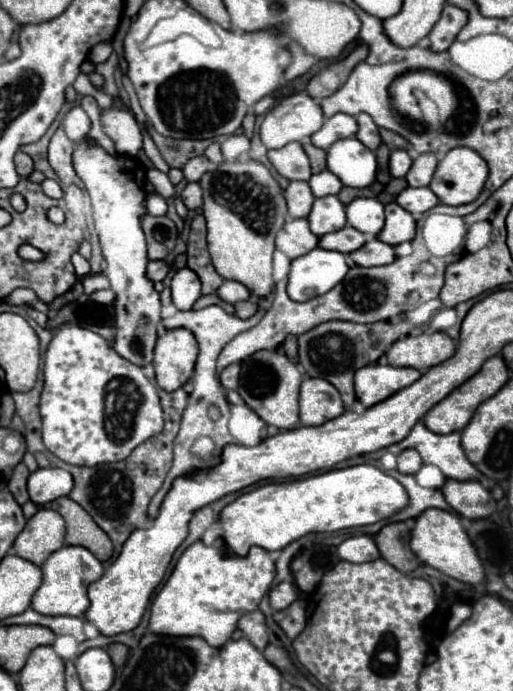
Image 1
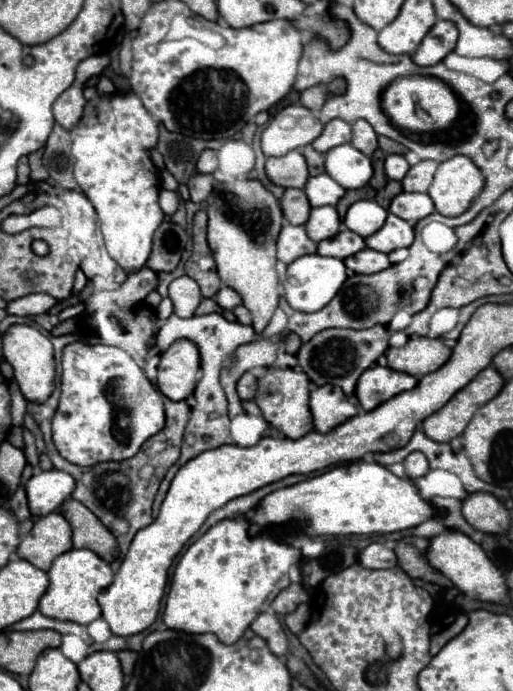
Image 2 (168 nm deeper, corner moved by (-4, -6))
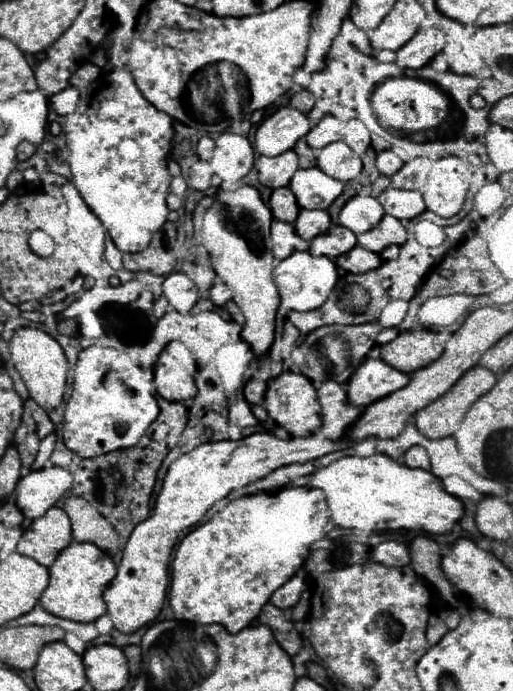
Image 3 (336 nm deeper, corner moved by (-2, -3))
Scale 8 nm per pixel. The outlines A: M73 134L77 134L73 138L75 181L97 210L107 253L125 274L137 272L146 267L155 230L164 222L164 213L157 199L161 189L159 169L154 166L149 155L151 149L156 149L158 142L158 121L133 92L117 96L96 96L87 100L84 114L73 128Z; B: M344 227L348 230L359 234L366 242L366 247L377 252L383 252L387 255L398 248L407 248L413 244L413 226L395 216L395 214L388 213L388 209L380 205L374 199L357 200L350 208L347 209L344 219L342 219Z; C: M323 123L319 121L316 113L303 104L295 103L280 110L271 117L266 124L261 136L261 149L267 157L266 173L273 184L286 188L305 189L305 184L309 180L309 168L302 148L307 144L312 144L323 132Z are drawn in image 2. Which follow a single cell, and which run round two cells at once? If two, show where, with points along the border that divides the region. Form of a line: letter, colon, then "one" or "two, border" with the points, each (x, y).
A: one
B: two, border (388, 213), (384, 223), (366, 239)
C: two, border (300, 150), (298, 148), (291, 149), (283, 155), (267, 157)

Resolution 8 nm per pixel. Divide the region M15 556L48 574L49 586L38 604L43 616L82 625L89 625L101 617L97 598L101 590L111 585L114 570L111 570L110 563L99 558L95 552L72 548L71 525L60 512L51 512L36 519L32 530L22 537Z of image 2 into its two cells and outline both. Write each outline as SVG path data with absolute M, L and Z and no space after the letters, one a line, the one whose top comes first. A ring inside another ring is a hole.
M56 511L34 521L32 530L16 548L15 556L48 572L52 562L68 550L72 550L71 525Z
M72 548L59 555L47 572L49 586L38 604L39 612L55 620L74 621L82 625L89 625L93 620L97 620L101 617L98 595L101 590L110 586L113 580L114 570L111 570L110 565L87 549Z

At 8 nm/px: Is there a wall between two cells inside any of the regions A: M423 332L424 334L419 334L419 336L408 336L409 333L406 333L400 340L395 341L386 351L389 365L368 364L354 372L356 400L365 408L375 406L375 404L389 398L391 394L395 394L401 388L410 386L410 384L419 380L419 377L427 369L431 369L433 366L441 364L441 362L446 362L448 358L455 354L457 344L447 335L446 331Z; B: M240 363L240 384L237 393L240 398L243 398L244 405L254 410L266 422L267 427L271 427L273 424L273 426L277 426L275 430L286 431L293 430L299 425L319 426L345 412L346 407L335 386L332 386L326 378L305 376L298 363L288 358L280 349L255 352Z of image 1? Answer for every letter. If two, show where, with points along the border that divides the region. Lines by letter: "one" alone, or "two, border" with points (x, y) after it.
A: two, border (389, 365), (414, 367), (421, 373)
B: two, border (305, 376), (300, 383), (297, 400), (300, 424)

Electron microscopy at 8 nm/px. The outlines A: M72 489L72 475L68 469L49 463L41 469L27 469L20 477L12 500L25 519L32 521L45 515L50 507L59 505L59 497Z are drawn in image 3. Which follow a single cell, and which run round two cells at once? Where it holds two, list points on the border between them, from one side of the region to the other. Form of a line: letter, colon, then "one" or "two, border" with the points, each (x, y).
A: one

